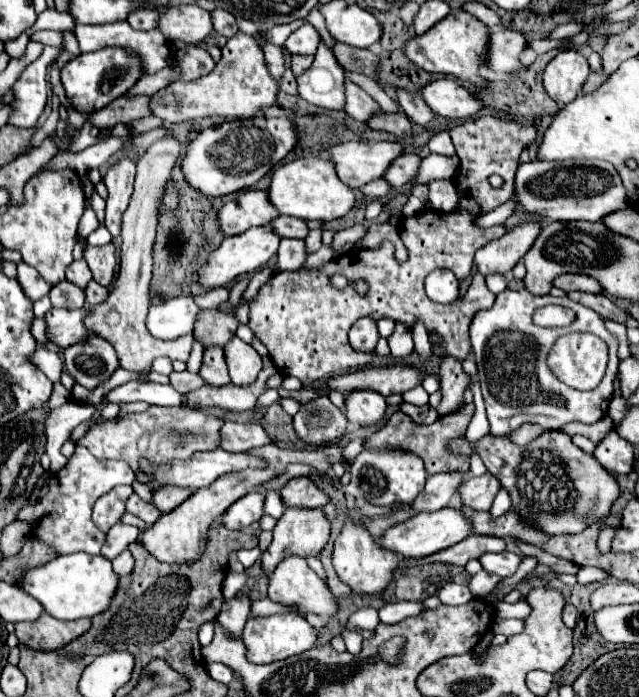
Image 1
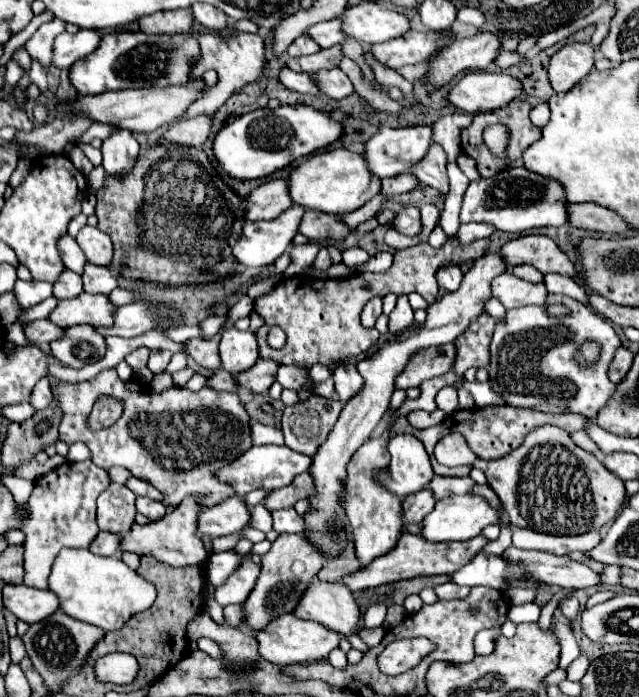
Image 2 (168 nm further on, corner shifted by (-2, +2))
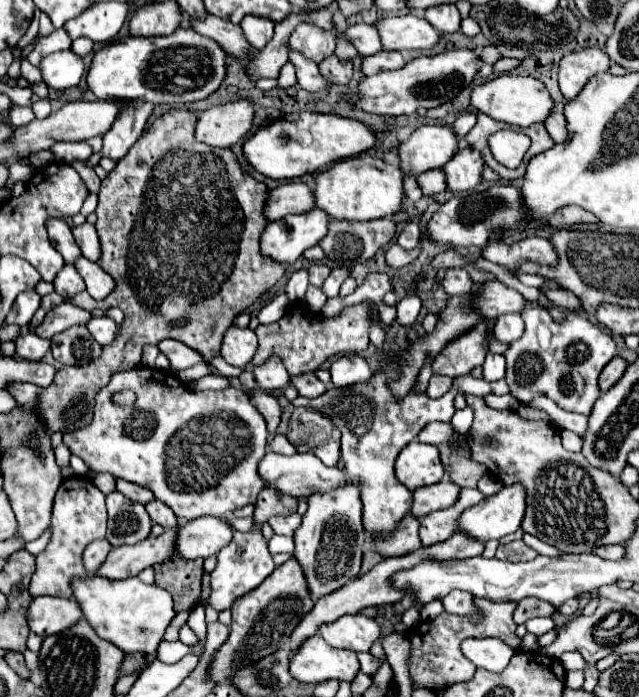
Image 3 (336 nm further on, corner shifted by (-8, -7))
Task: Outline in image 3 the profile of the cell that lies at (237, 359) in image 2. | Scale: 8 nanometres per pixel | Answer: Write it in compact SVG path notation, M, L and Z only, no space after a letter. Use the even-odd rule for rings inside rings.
M234 325L226 331L222 341L222 357L226 359L226 363L246 369L252 363L256 349L258 349L258 339L254 331L238 329Z

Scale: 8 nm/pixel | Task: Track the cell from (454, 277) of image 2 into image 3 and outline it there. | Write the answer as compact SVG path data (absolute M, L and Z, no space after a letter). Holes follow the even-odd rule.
M448 269L444 281L442 281L442 287L448 295L464 295L464 293L470 293L472 291L472 279L468 275L466 269Z

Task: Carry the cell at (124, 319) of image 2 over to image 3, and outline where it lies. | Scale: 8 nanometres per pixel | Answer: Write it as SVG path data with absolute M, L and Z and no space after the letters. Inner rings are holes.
M92 317L86 327L100 345L110 345L118 335L118 323L110 317Z

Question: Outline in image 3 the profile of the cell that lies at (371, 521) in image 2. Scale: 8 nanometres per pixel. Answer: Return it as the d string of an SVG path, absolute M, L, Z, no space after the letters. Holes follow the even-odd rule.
M388 364L386 369L379 369L378 373L374 373L366 383L360 383L360 385L354 385L354 387L346 387L346 389L328 389L324 395L316 397L316 399L306 399L306 397L296 397L292 401L294 407L312 407L312 409L318 409L322 411L324 415L328 415L336 427L342 431L342 447L340 447L340 453L342 453L342 463L344 463L344 471L348 473L348 477L352 481L362 481L362 499L364 499L364 513L362 513L362 525L366 529L366 535L370 539L376 539L380 535L384 537L390 537L390 533L394 533L394 529L398 527L398 521L402 521L402 517L408 515L410 511L410 505L412 505L412 493L396 479L394 475L394 461L398 457L398 453L420 433L420 429L432 421L450 421L452 415L454 415L454 397L456 395L464 395L464 393L474 393L478 397L486 395L486 393L496 393L496 395L504 395L508 393L508 385L504 379L500 381L494 381L494 383L488 383L484 379L476 379L472 375L468 377L458 377L456 383L452 383L450 391L444 393L442 397L438 399L430 399L426 395L414 395L414 393L408 393L404 397L404 401L394 401L390 389L388 389L388 379L395 379L398 377L398 371L394 365Z

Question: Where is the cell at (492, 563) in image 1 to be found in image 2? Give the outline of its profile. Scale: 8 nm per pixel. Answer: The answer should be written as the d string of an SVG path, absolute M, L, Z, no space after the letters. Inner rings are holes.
M510 546L504 550L502 556L508 556L508 560L524 560L544 584L558 584L562 588L582 590L600 586L600 574L592 572L586 564L580 564L572 560L570 556L554 556L548 552L538 550L520 550L516 546Z

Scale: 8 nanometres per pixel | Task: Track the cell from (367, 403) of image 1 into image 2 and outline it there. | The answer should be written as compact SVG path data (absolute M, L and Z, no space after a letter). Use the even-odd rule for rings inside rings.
M352 362L338 364L332 370L332 380L334 380L334 388L342 402L348 402L356 394L356 388L360 388L360 384L364 384L362 376L358 374L358 370Z

